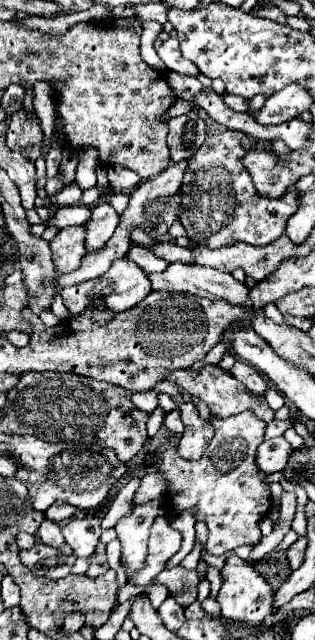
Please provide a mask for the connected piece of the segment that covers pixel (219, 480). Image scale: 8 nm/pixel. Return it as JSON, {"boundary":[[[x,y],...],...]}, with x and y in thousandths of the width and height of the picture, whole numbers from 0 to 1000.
{"boundary":[[[762,645],[737,648],[717,655],[673,652],[673,667],[679,667],[679,686],[648,705],[635,720],[590,720],[565,711],[559,702],[533,702],[514,711],[514,730],[508,739],[533,752],[533,789],[559,798],[584,798],[603,792],[629,795],[629,811],[654,814],[660,820],[660,845],[654,845],[654,864],[667,867],[711,867],[762,852],[813,852],[832,842],[819,814],[857,798],[863,786],[844,783],[857,780],[857,758],[844,755],[844,739],[819,733],[813,727],[813,702],[838,689],[838,673],[844,661],[825,658],[806,645]]]}

